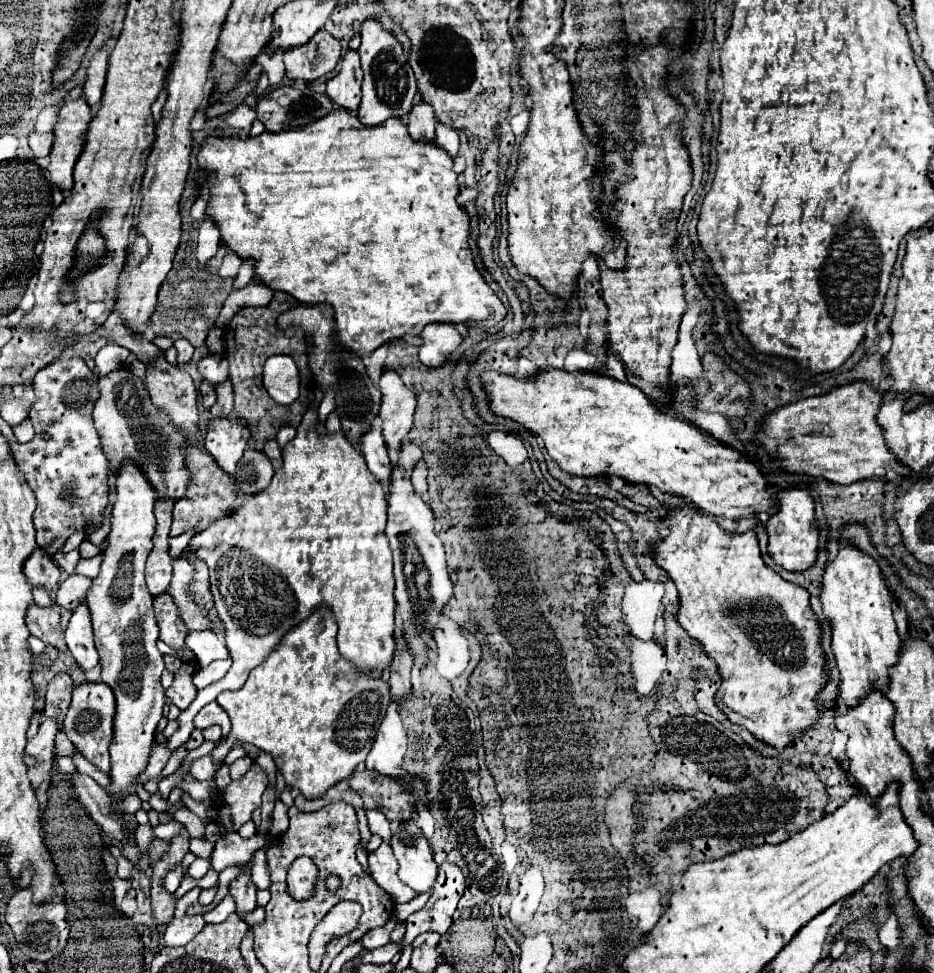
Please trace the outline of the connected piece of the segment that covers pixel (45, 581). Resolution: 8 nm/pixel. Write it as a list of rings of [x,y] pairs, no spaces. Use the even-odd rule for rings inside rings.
[[[34,549],[34,553],[26,559],[24,575],[32,585],[46,589],[52,589],[60,583],[60,569],[42,549]]]

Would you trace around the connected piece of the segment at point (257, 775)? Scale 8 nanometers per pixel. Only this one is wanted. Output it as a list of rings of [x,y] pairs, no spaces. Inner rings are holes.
[[[254,763],[240,781],[232,781],[220,793],[218,803],[228,805],[232,813],[232,831],[238,831],[246,821],[250,821],[252,811],[260,807],[260,797],[266,787],[268,787],[268,777],[262,771],[262,767]]]

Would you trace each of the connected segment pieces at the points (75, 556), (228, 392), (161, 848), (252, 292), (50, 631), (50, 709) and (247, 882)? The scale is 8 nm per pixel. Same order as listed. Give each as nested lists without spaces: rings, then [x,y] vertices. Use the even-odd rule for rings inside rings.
[[[74,549],[74,551],[70,551],[70,553],[56,551],[56,553],[54,553],[54,559],[58,561],[58,565],[60,565],[68,575],[72,575],[72,573],[76,573],[76,565],[78,565],[78,561],[80,561],[80,553],[78,553],[78,549]]]
[[[226,379],[224,383],[220,383],[220,385],[214,385],[214,391],[216,391],[216,403],[210,407],[210,413],[212,413],[212,417],[218,417],[218,415],[228,415],[228,413],[232,413],[232,405],[234,405],[232,381],[230,381],[230,379]]]
[[[154,839],[152,845],[150,845],[150,861],[156,863],[168,849],[168,841],[162,841],[162,839]]]
[[[256,281],[248,283],[244,289],[238,289],[238,291],[234,289],[224,303],[216,325],[220,329],[226,327],[230,323],[230,319],[236,315],[236,309],[240,309],[240,307],[264,307],[264,305],[268,305],[272,301],[272,293],[274,291],[270,291],[270,287],[256,283]]]
[[[32,603],[26,613],[26,627],[30,629],[34,637],[42,639],[44,643],[52,643],[54,647],[58,647],[58,639],[62,639],[60,617],[58,617],[56,605],[38,607],[36,603]]]
[[[58,673],[48,685],[44,715],[54,717],[58,721],[58,731],[62,731],[62,719],[68,711],[72,689],[74,689],[74,683],[72,683],[72,677],[68,673]]]
[[[242,871],[232,883],[230,883],[230,895],[236,901],[236,911],[250,913],[256,909],[256,885],[250,879],[250,871]]]

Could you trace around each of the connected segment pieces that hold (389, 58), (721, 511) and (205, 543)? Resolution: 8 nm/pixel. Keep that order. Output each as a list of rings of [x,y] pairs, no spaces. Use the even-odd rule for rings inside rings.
[[[368,19],[362,25],[362,43],[358,47],[358,55],[362,61],[364,83],[362,83],[362,103],[358,107],[358,119],[366,127],[374,127],[384,123],[390,117],[402,119],[410,113],[416,95],[416,79],[402,53],[400,43],[394,39],[392,33],[382,29],[382,23]]]
[[[538,369],[538,373],[528,379],[498,371],[484,371],[480,373],[480,381],[486,391],[490,411],[498,417],[524,425],[532,435],[540,437],[550,457],[570,475],[616,475],[632,483],[658,487],[662,493],[678,495],[698,509],[722,519],[742,519],[756,513],[774,515],[778,511],[778,499],[774,499],[776,495],[768,491],[762,471],[752,461],[748,461],[740,451],[724,447],[710,435],[698,431],[688,421],[678,419],[670,409],[658,407],[630,383],[616,381],[600,373],[570,373],[564,369]]]
[[[310,405],[308,411],[304,413],[302,417],[302,423],[298,425],[298,433],[296,437],[286,443],[282,447],[282,467],[278,471],[274,471],[274,477],[272,477],[272,483],[260,491],[258,495],[252,495],[248,497],[240,507],[236,507],[230,515],[226,517],[220,517],[218,521],[214,521],[210,527],[206,527],[204,531],[200,531],[198,535],[194,535],[188,543],[188,547],[178,555],[178,559],[190,559],[190,557],[198,557],[202,559],[206,565],[208,565],[208,571],[210,571],[210,591],[214,595],[214,605],[216,605],[216,613],[218,617],[222,619],[224,623],[224,637],[226,637],[226,647],[230,651],[230,657],[232,657],[232,667],[230,671],[216,683],[208,685],[206,689],[198,691],[198,697],[194,699],[192,707],[188,707],[186,711],[180,713],[178,717],[178,723],[180,727],[174,731],[172,737],[168,737],[166,745],[170,749],[176,749],[180,747],[192,733],[194,725],[192,725],[192,719],[194,715],[210,701],[216,699],[218,693],[222,691],[236,691],[240,689],[246,679],[248,679],[248,673],[262,663],[262,659],[268,657],[268,653],[278,645],[278,641],[284,637],[284,633],[288,633],[294,625],[298,625],[302,619],[306,619],[310,615],[310,611],[314,611],[316,605],[320,603],[328,603],[332,609],[334,609],[334,615],[338,619],[338,627],[340,627],[340,633],[338,633],[338,649],[340,649],[340,655],[352,663],[356,663],[358,669],[372,669],[370,675],[374,677],[380,677],[384,673],[384,669],[390,665],[390,659],[394,657],[394,577],[392,577],[392,553],[390,553],[390,545],[388,545],[388,539],[384,535],[384,527],[386,527],[386,491],[382,487],[382,483],[368,471],[366,467],[366,461],[364,457],[356,451],[356,447],[346,439],[346,435],[342,431],[336,431],[336,433],[328,433],[326,427],[318,421],[318,413],[316,413],[316,407]]]

